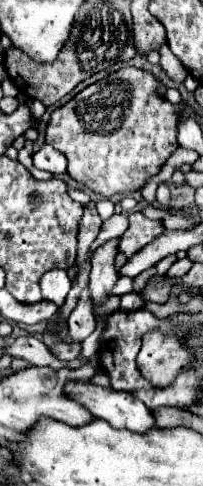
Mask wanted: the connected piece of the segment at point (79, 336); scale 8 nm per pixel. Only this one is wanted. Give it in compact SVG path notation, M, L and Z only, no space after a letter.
M87 290L81 292L81 298L67 320L67 328L69 328L69 336L75 342L83 342L95 330L95 316L93 316L93 308L91 308Z

